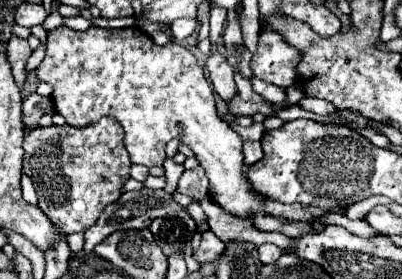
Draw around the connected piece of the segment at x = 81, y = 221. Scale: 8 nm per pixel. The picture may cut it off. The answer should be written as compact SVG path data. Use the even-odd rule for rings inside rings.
M103 117L101 121L81 129L71 127L67 123L33 129L25 137L23 149L25 149L23 173L29 175L35 185L35 193L39 197L39 209L65 235L89 229L97 221L97 217L103 213L103 209L123 195L123 185L131 177L129 173L133 163L123 145L123 129L121 125L117 125L117 121L113 121L113 117Z

